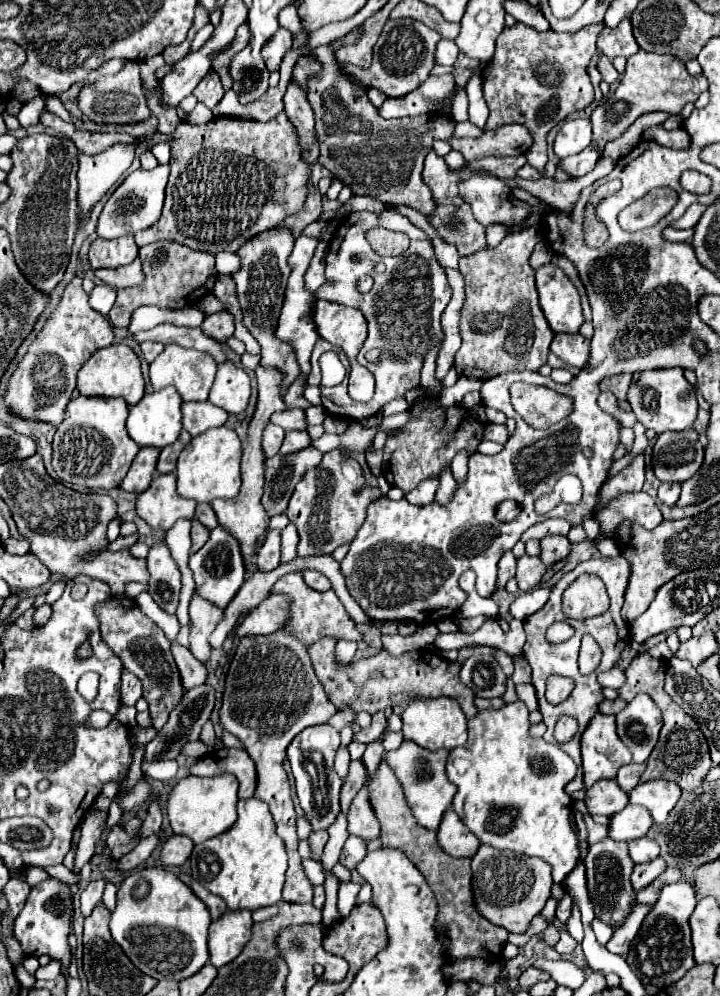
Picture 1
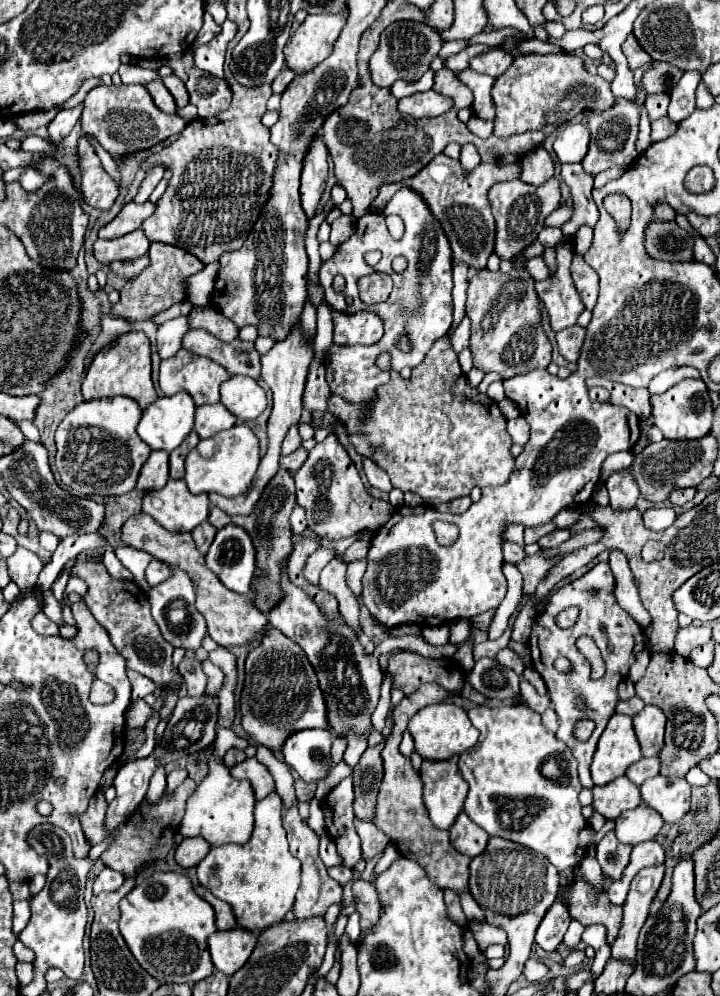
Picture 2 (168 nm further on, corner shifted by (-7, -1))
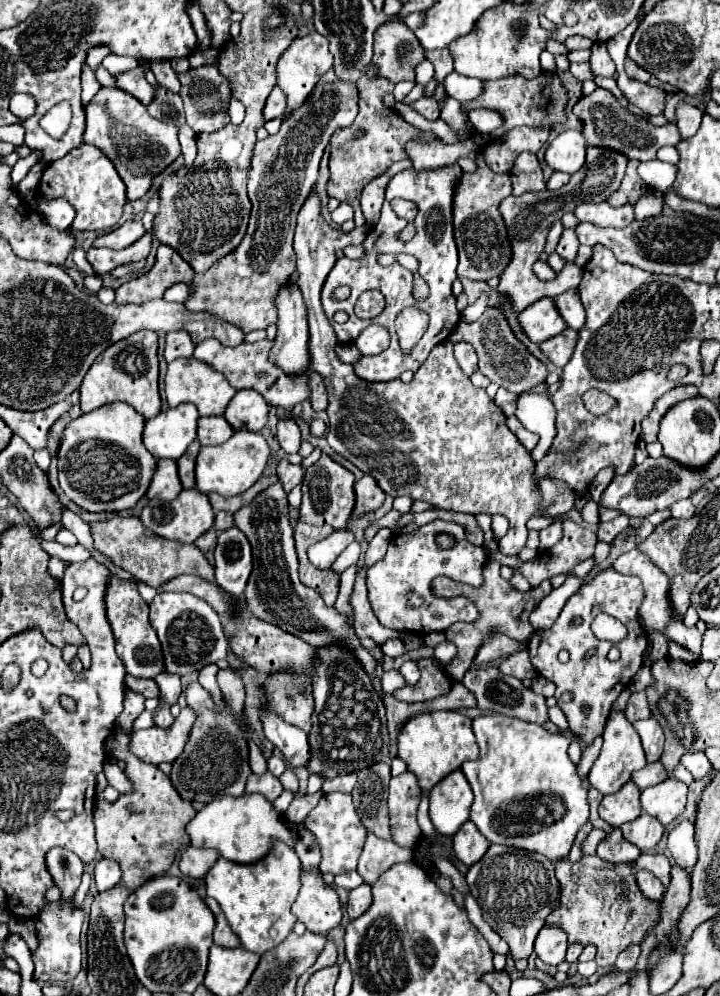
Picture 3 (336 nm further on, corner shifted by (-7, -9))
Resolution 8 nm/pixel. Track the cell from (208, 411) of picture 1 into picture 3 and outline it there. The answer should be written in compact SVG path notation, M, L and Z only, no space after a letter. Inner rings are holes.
M200 417L198 419L198 441L200 445L218 445L232 437L234 429L224 417Z

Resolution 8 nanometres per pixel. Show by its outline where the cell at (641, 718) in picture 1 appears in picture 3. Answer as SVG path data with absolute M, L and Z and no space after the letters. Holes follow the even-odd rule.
M650 717L646 721L636 721L634 729L638 731L638 735L642 739L646 761L648 763L658 761L662 755L662 745L664 745L664 733L662 733L662 727L658 725L658 721L654 721L654 717Z

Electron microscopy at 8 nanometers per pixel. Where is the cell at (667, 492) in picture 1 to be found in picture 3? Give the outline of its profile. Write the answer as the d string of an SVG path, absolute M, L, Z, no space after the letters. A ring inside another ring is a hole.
M684 499L684 501L674 503L670 507L670 511L672 511L672 517L674 519L690 519L694 515L694 505L688 499Z

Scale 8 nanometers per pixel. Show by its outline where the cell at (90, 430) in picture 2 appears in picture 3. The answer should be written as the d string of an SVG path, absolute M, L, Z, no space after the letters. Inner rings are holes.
M108 403L70 421L62 433L58 449L58 481L66 497L86 511L122 511L134 507L138 499L146 493L156 469L156 459L142 445L142 431L144 417L128 403Z

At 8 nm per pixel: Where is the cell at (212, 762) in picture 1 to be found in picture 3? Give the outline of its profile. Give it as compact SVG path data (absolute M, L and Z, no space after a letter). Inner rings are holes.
M270 771L262 775L250 775L246 783L246 793L262 793L268 801L274 801L282 793L282 785L278 777L274 777Z

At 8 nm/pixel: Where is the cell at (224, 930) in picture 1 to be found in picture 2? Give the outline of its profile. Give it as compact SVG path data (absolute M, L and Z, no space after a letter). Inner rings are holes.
M230 929L230 931L216 931L208 937L208 949L212 955L214 967L232 977L252 955L256 945L256 933L246 929Z

